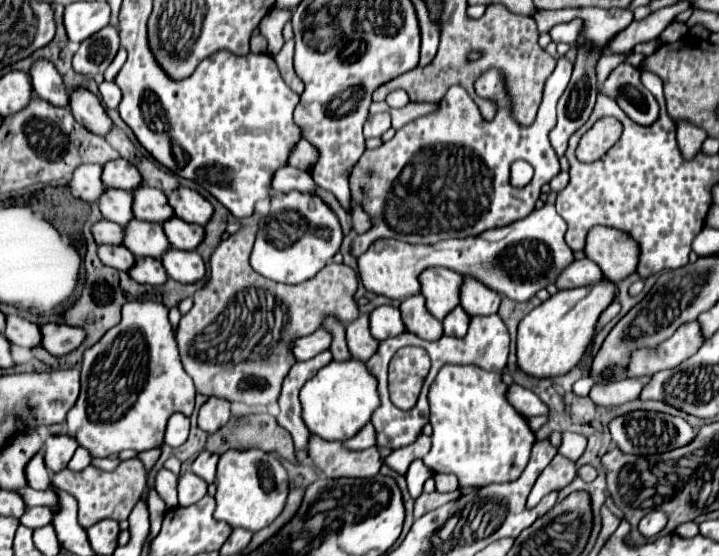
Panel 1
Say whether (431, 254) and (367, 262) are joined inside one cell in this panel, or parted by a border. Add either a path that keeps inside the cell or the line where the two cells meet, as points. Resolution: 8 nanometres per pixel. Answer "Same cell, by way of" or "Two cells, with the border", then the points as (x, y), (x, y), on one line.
Same cell, by way of (400, 254)

